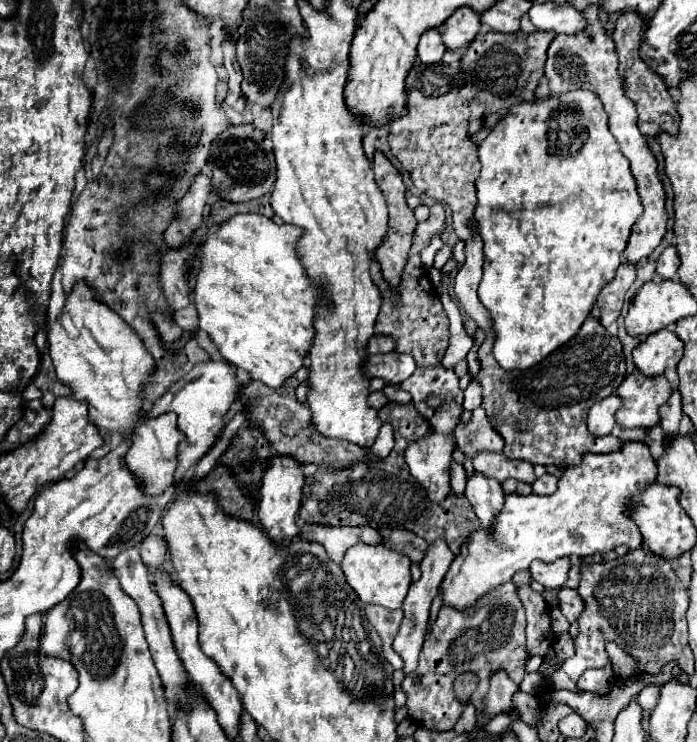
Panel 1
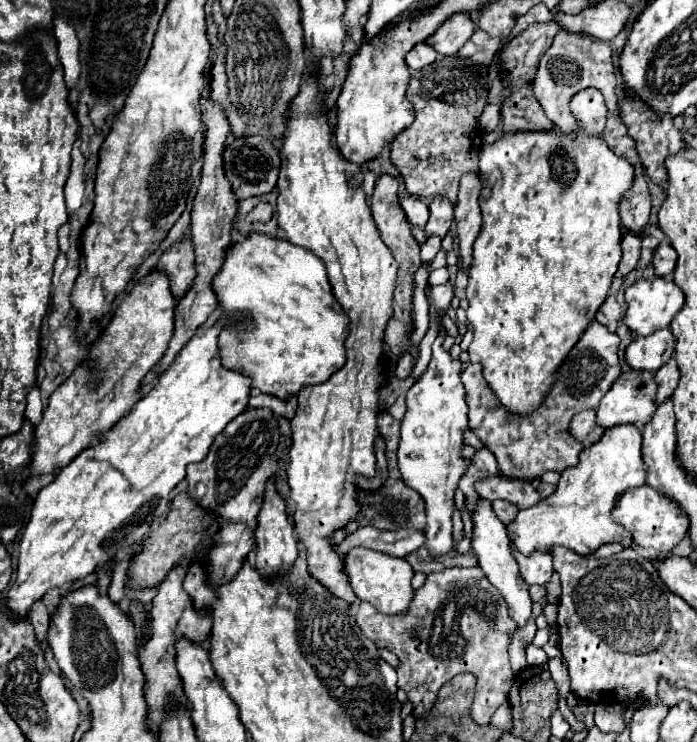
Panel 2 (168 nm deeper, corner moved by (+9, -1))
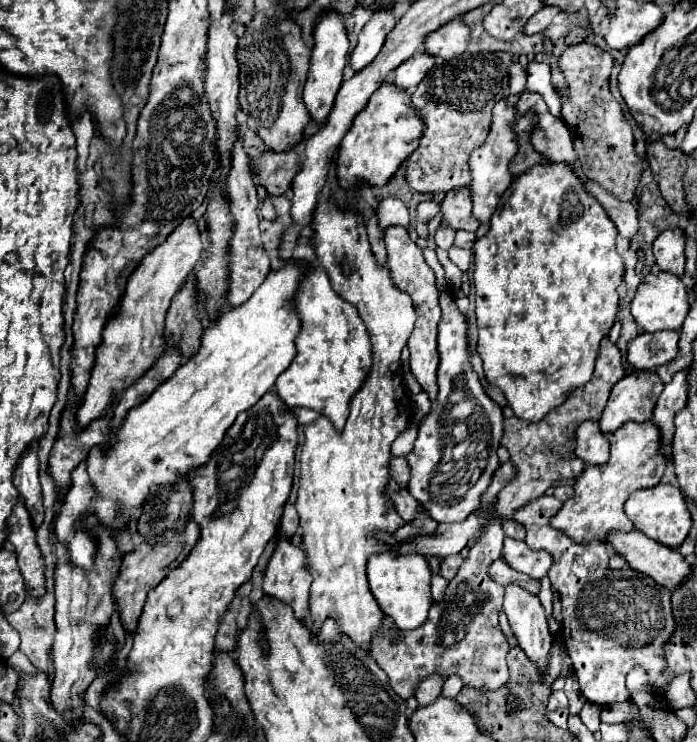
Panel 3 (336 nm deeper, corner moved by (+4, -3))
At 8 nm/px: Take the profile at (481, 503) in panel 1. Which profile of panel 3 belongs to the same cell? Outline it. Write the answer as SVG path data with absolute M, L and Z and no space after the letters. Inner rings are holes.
M509 584L505 588L503 612L507 614L509 626L525 656L531 660L531 664L537 666L539 674L545 674L549 666L553 634L547 626L547 616L539 598L519 588L517 584Z

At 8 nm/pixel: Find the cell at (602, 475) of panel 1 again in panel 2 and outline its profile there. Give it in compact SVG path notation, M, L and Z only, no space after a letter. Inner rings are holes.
M622 424L606 430L600 442L580 452L578 466L562 472L554 494L520 510L516 520L506 524L512 546L526 556L532 552L550 552L554 546L564 546L582 556L608 542L618 542L624 548L630 546L632 536L610 518L610 512L628 488L642 486L646 480L646 466L640 448L642 434L636 426Z

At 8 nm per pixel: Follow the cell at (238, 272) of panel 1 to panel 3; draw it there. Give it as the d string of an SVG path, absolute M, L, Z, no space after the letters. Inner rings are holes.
M309 268L295 298L295 310L303 322L297 338L295 362L277 378L275 390L289 406L311 408L327 416L337 432L343 432L351 398L361 390L371 368L371 340L357 314L357 308L343 300L329 286L329 276L321 268Z

